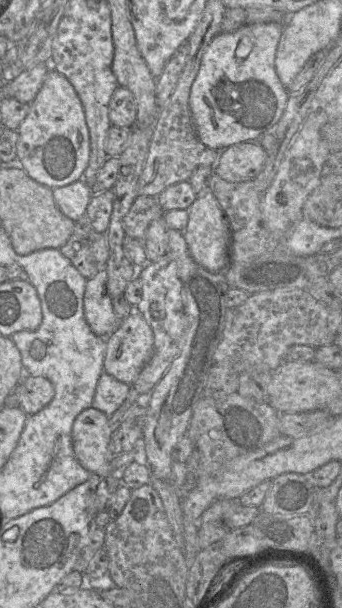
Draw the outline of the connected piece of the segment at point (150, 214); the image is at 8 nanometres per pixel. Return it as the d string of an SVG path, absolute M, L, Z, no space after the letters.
M137 196L123 219L125 234L144 242L150 223L163 214L157 197Z

